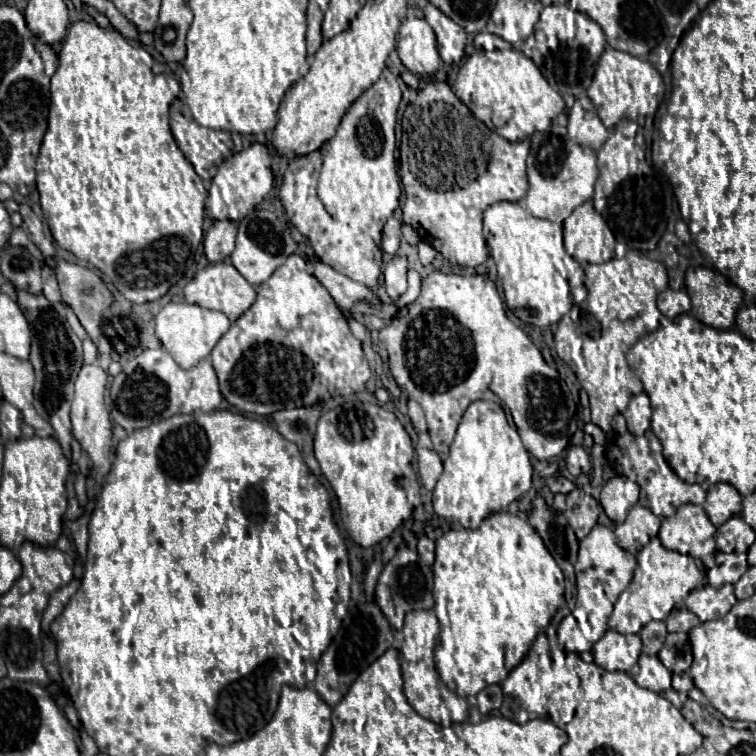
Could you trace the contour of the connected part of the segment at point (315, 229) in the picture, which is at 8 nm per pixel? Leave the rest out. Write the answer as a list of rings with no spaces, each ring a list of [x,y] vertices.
[[[386,68],[382,76],[344,114],[334,138],[326,140],[318,150],[290,160],[284,174],[284,184],[280,188],[280,200],[288,218],[312,242],[316,256],[324,264],[332,266],[336,272],[368,288],[374,288],[378,284],[380,266],[382,266],[382,250],[380,250],[382,226],[398,208],[398,198],[402,192],[394,153],[397,149],[394,126],[396,126],[400,96],[402,90],[398,78]]]

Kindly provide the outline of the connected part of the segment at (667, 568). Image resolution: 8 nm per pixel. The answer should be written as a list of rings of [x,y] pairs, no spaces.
[[[658,538],[650,540],[648,546],[638,552],[636,558],[638,568],[634,572],[634,578],[614,604],[614,612],[608,622],[609,628],[620,634],[638,634],[640,628],[650,620],[664,620],[672,612],[672,608],[680,606],[690,594],[690,590],[694,590],[704,578],[703,569],[698,569],[692,556],[666,550]]]

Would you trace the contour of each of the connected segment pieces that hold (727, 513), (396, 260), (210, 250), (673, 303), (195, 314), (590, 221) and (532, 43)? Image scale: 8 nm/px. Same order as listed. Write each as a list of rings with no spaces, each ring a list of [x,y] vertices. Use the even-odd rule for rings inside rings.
[[[712,484],[706,494],[706,502],[702,504],[710,522],[718,528],[728,518],[740,514],[742,510],[742,496],[732,484]]]
[[[394,256],[392,260],[388,260],[384,268],[384,286],[394,302],[406,292],[406,270],[408,262],[402,256]]]
[[[232,220],[212,222],[212,226],[208,228],[208,232],[204,236],[204,252],[206,252],[208,260],[220,262],[226,256],[230,256],[234,250],[236,232],[238,232],[238,228],[236,228],[236,222],[232,222]]]
[[[666,288],[664,292],[658,294],[658,310],[666,318],[674,318],[678,314],[686,314],[686,312],[690,312],[690,298],[688,298],[688,294],[684,290]]]
[[[168,302],[156,316],[156,336],[166,348],[166,352],[176,360],[180,368],[192,368],[200,360],[208,358],[216,342],[230,328],[230,320],[216,310],[206,310],[196,304],[186,302]]]
[[[584,202],[564,220],[566,252],[578,262],[600,264],[611,260],[616,238],[592,202]]]
[[[552,4],[540,12],[534,32],[524,41],[521,51],[539,68],[544,66],[545,56],[552,52],[556,80],[566,82],[568,86],[588,88],[590,80],[594,76],[594,68],[598,66],[598,56],[602,54],[604,46],[606,46],[604,32],[592,18],[588,18],[586,14],[582,14],[578,10],[570,10],[566,4]],[[564,32],[568,32],[568,34],[564,34]],[[548,48],[550,48],[550,52],[548,52]]]

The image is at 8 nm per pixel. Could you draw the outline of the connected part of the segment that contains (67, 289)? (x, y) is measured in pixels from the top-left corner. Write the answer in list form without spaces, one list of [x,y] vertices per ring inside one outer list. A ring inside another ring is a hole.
[[[58,260],[56,278],[60,282],[62,300],[72,308],[88,336],[94,340],[94,334],[100,332],[100,316],[112,302],[110,290],[92,270],[66,260]]]

